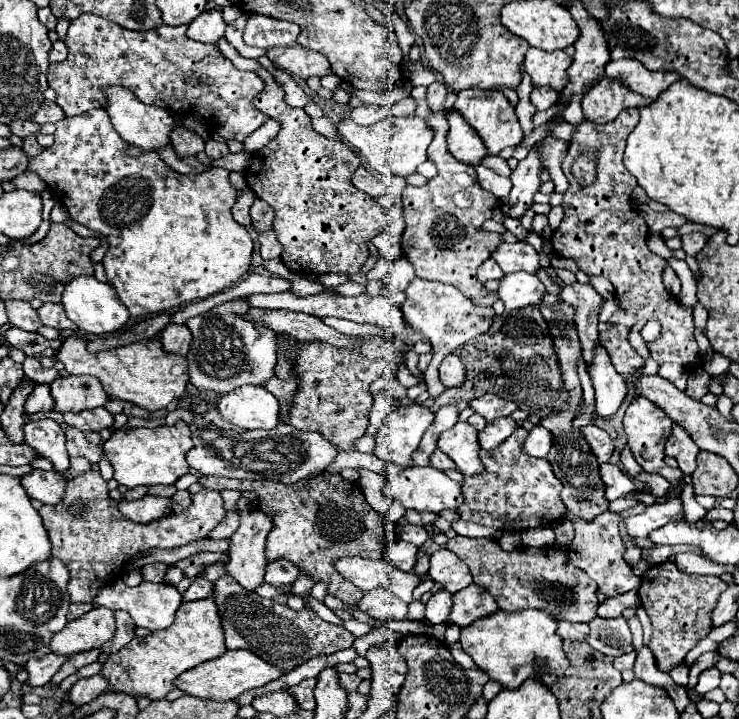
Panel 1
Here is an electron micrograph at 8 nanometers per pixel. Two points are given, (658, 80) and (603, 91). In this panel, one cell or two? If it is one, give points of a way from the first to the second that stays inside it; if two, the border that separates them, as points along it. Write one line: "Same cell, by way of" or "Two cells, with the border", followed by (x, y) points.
Two cells, with the border (604, 76), (620, 79), (629, 89), (632, 89), (635, 93), (640, 93), (643, 97), (648, 97), (654, 100)

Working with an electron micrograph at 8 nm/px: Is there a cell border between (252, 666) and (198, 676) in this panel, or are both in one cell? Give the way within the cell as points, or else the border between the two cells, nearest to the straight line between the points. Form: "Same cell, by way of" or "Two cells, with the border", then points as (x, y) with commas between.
Same cell, by way of (220, 682)

